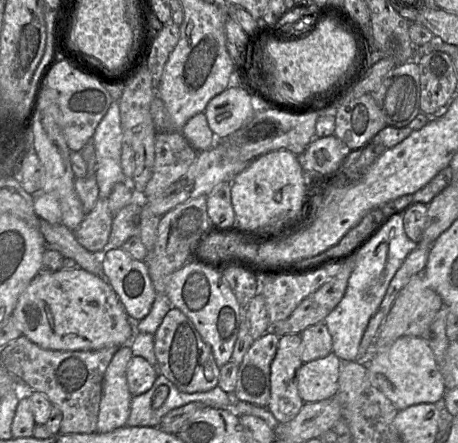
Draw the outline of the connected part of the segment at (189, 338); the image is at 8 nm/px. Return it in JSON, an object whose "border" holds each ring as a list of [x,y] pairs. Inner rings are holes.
{"border":[[[172,307],[154,334],[154,352],[159,370],[180,391],[207,392],[218,385],[220,368],[211,347],[204,342],[192,321],[179,309]]]}

